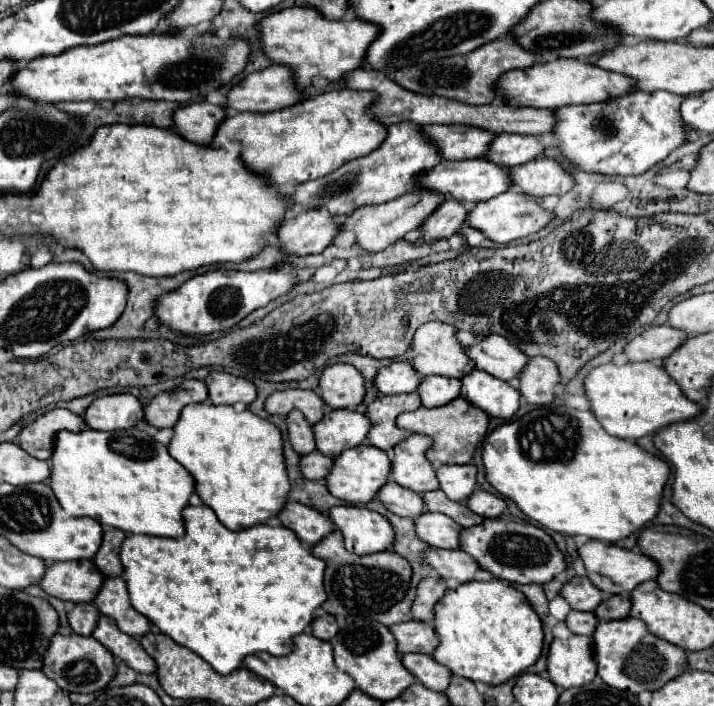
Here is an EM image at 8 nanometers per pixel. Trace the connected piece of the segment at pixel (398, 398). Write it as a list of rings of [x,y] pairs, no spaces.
[[[396,394],[396,396],[378,396],[366,406],[366,416],[372,420],[372,428],[366,436],[370,446],[380,450],[394,448],[400,440],[408,438],[410,432],[396,426],[396,416],[406,410],[420,408],[418,394]]]

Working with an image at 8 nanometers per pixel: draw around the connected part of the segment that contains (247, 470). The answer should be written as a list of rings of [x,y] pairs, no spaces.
[[[208,402],[188,404],[178,422],[174,424],[174,436],[168,444],[170,456],[180,462],[194,478],[194,492],[202,502],[214,510],[218,520],[228,530],[244,530],[256,524],[264,524],[268,518],[276,516],[286,504],[290,490],[284,456],[282,456],[282,434],[268,420],[236,406],[214,406]]]

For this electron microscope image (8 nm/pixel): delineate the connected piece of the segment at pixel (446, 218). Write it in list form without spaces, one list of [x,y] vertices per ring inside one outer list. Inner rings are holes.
[[[444,200],[440,204],[440,208],[424,220],[424,224],[422,224],[424,232],[418,238],[418,242],[450,238],[466,222],[468,210],[472,210],[472,204],[456,204],[456,200]]]

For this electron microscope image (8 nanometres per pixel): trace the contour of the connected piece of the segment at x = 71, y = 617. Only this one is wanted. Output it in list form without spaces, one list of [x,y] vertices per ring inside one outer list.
[[[88,602],[88,604],[74,604],[68,610],[68,624],[70,624],[74,634],[90,636],[92,630],[96,628],[98,616],[100,616],[100,612],[94,608],[92,602]]]

